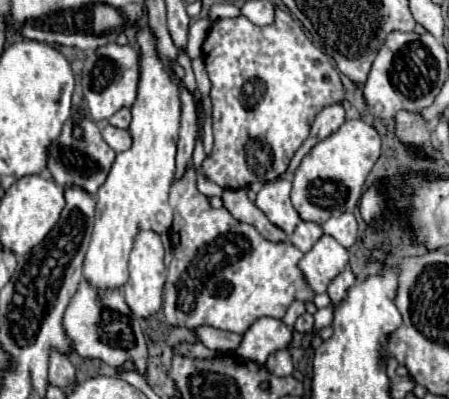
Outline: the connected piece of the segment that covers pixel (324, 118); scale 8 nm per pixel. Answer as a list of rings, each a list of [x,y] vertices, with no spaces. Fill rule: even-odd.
[[[332,105],[332,107],[326,107],[318,113],[318,117],[314,119],[312,123],[312,129],[310,129],[310,137],[300,145],[300,149],[294,153],[286,173],[294,173],[302,161],[302,157],[316,145],[320,143],[322,139],[326,139],[328,135],[332,135],[340,125],[344,123],[344,107],[342,105]]]

